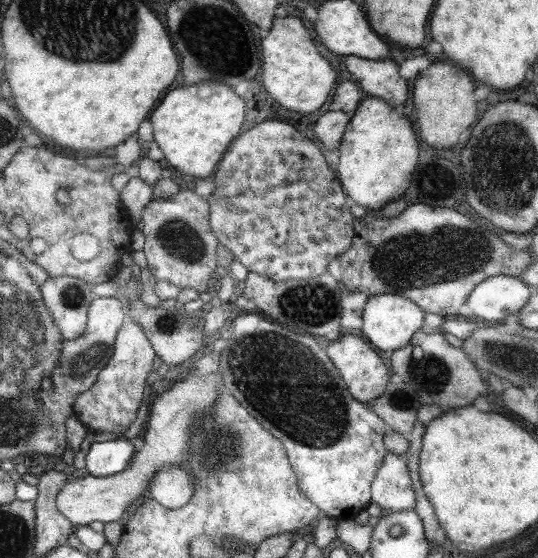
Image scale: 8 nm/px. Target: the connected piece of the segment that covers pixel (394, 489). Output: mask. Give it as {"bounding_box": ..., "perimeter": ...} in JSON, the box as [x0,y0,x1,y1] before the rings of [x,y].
{"bounding_box":[372,452,418,513],"perimeter":[[[386,452],[373,480],[372,502],[393,513],[415,510],[418,497],[412,472],[401,455]]]}

